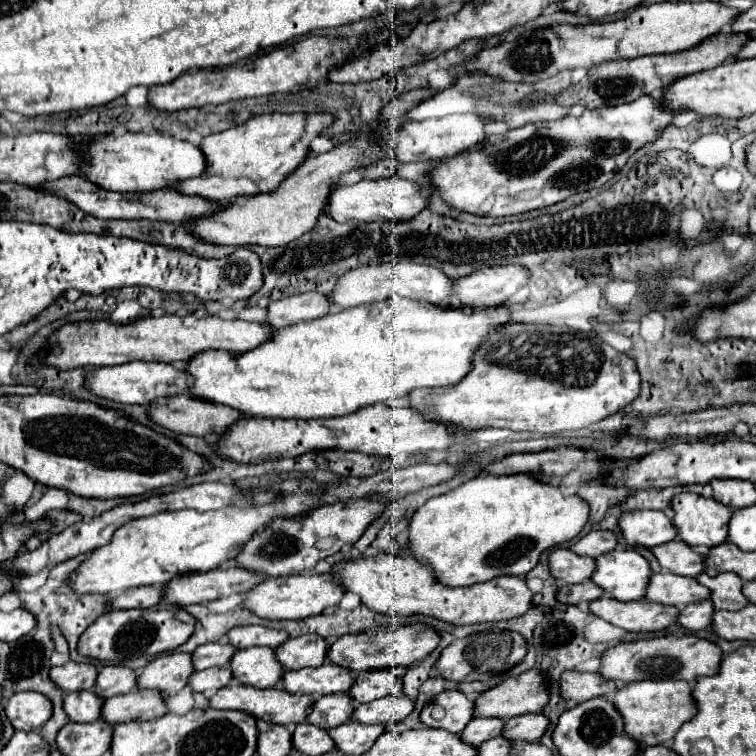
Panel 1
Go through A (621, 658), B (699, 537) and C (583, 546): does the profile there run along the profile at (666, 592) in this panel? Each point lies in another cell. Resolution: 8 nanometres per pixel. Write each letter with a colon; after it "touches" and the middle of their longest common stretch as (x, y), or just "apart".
A: apart
B: apart
C: apart

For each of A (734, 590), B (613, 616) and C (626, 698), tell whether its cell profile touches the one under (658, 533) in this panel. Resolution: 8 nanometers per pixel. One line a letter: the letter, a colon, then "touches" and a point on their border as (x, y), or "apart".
A: apart
B: apart
C: apart

